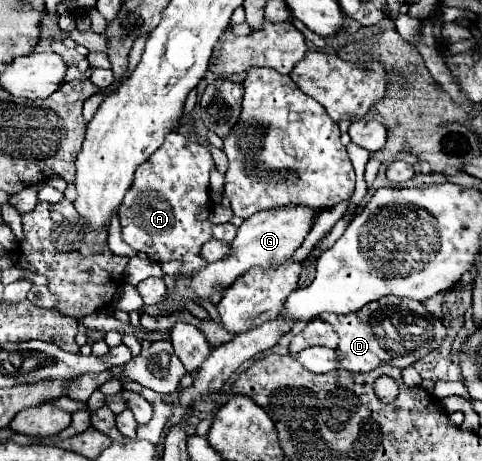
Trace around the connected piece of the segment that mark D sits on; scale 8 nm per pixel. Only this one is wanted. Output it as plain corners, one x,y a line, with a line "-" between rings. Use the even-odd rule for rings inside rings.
385,297
385,299
377,299
377,303
371,303
373,307
365,307
361,311
355,313
347,313
347,315
337,315
337,313
329,313
329,315
321,315
323,321
327,321
335,333
339,335
339,345
335,349
337,355
337,369
347,369
347,371
355,371
355,373
367,373
377,369
383,363
393,363
397,367
407,367
413,365
417,359
425,357
429,351
433,351
433,347
439,347
447,335
445,327
441,325
441,319
431,315
419,301
415,299
407,299
407,297

